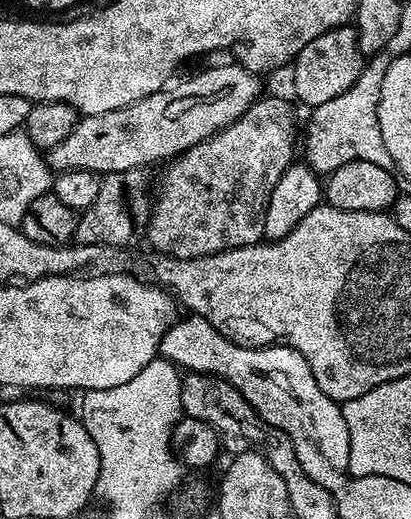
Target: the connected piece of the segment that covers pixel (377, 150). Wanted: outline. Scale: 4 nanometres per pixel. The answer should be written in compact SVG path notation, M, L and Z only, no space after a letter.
M376 56L366 61L363 73L345 90L345 94L337 94L330 102L321 102L321 106L310 109L311 117L307 120L307 137L302 137L301 148L307 151L305 163L316 174L329 174L337 170L337 166L345 166L345 162L360 160L361 162L374 162L376 166L391 168L392 160L389 151L385 148L385 141L381 134L381 126L378 124L378 95L380 93L379 76L383 76L383 60Z

